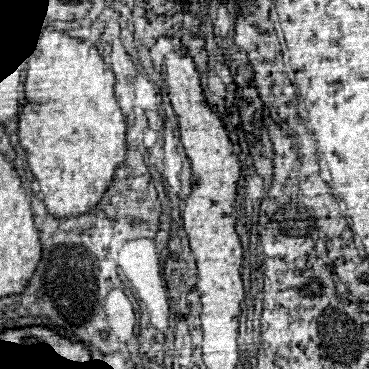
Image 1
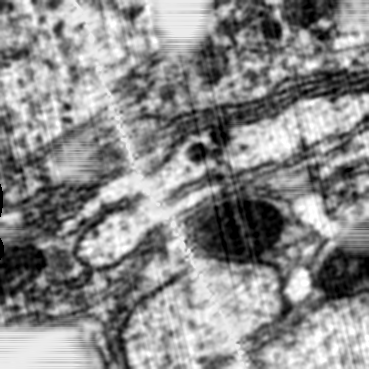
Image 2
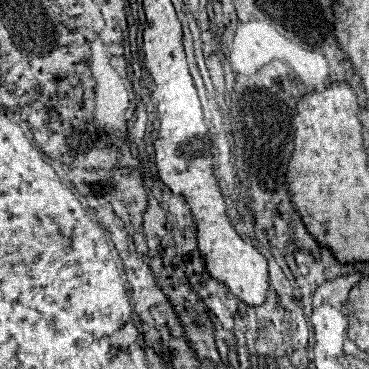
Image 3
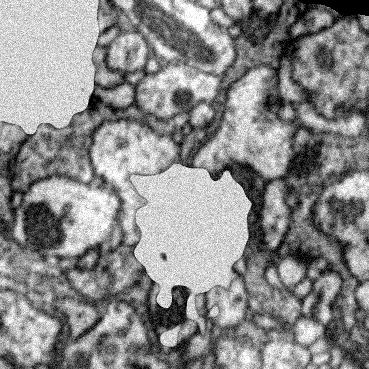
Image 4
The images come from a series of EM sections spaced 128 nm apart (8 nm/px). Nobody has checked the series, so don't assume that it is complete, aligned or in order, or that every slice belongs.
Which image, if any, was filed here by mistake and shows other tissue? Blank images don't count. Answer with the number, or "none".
4

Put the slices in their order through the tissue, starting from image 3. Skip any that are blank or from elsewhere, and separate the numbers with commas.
3, 2, 1

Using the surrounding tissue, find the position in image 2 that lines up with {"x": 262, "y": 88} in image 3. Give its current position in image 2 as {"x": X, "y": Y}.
{"x": 284, "y": 224}

